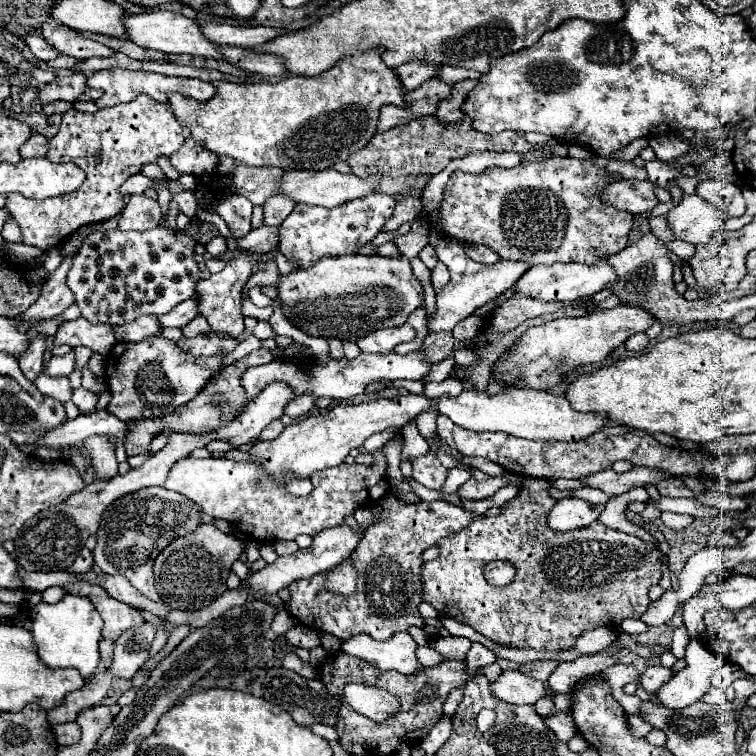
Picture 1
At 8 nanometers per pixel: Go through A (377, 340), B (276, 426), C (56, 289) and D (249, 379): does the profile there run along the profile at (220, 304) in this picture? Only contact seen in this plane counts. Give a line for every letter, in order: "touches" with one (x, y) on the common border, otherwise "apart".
A: apart
B: apart
C: apart
D: apart

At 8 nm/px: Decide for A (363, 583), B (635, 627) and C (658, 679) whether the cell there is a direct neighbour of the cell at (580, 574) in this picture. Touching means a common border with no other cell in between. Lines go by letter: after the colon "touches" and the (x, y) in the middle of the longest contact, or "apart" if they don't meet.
A: touches (459, 530)
B: touches (625, 619)
C: apart

